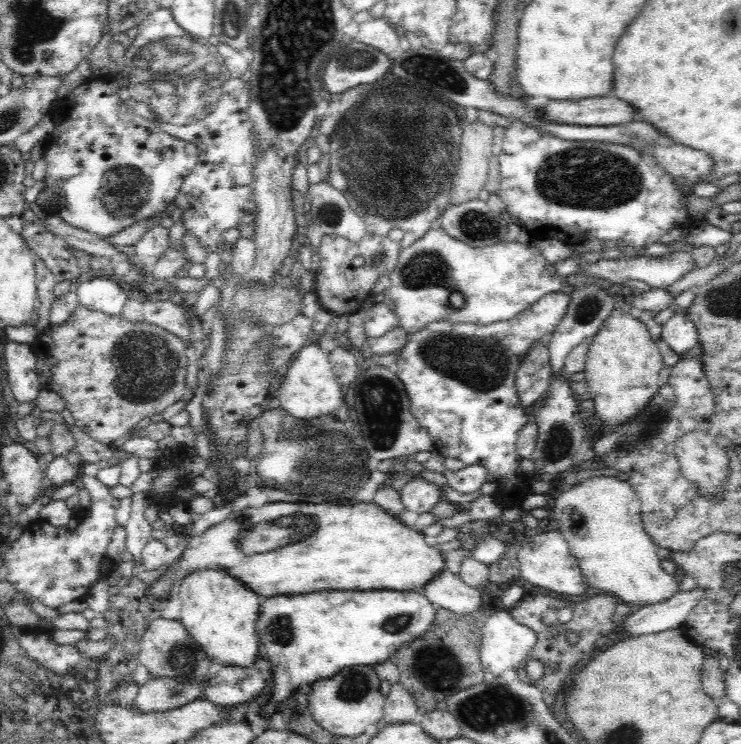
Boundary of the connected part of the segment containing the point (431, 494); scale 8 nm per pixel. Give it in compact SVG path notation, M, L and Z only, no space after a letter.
M411 480L399 492L400 501L405 510L424 514L439 501L443 500L439 486L426 480Z

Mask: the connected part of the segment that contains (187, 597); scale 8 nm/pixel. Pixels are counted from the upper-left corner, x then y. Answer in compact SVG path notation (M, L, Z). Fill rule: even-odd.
M222 569L196 571L183 578L179 584L179 596L182 601L180 621L208 659L217 660L222 667L254 667L259 658L256 623L264 597L258 597Z

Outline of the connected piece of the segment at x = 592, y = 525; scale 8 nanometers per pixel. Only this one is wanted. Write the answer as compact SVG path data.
M592 476L564 491L554 495L554 518L592 591L614 595L621 603L635 608L662 603L678 592L674 576L660 567L661 558L656 553L658 547L644 529L642 502L630 483L610 476Z

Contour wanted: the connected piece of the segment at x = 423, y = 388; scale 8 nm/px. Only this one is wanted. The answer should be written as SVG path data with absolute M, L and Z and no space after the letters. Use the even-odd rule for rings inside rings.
M558 291L542 296L510 320L487 325L468 323L452 325L448 321L434 321L409 335L404 348L396 352L399 360L393 368L408 393L411 414L429 432L435 450L445 458L461 460L466 466L482 466L492 482L500 488L492 496L501 504L503 510L520 509L520 502L532 494L530 491L532 478L521 469L522 459L517 453L519 432L531 420L520 405L518 393L514 388L518 361L525 356L532 342L556 330L569 304L569 295Z

